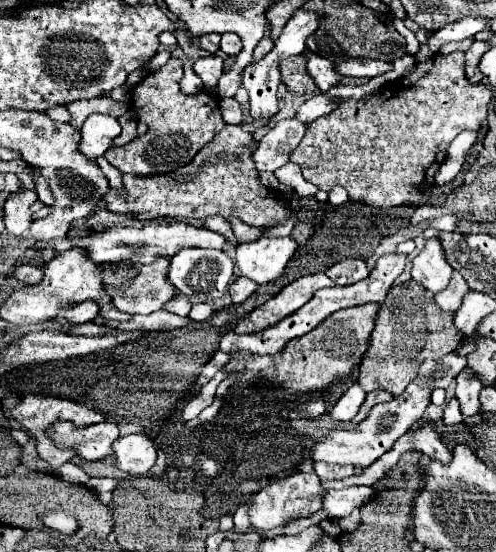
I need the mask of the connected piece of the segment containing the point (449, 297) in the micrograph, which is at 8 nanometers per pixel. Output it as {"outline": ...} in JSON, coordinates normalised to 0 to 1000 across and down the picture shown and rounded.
{"outline":[[[913,491],[913,502],[905,509],[905,516],[877,534],[877,549],[893,560],[893,563],[905,563],[905,567],[917,567],[925,556],[929,556],[929,545],[933,538],[946,531],[946,520],[938,513],[938,505]]]}

